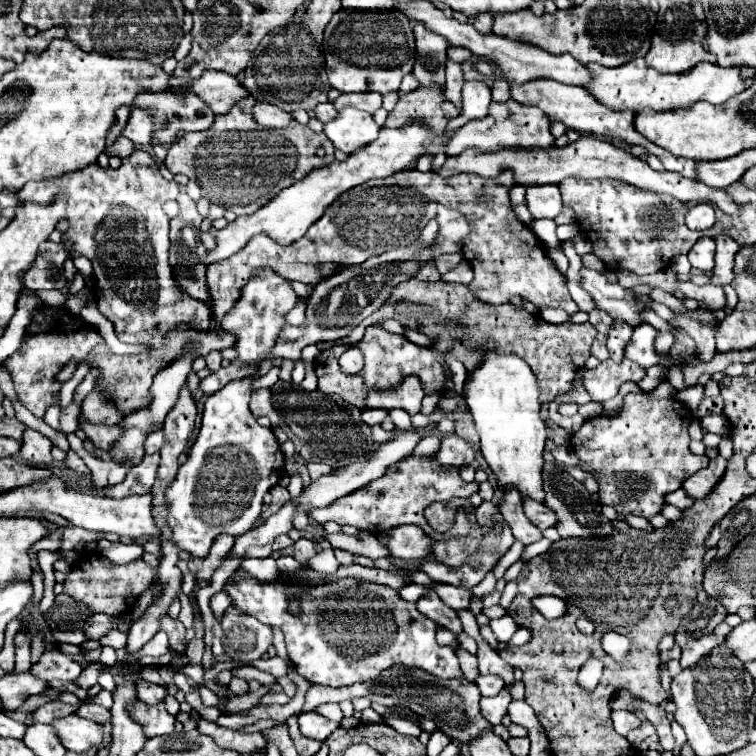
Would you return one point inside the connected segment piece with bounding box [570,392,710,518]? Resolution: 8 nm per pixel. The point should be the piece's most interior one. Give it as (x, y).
(642, 454)

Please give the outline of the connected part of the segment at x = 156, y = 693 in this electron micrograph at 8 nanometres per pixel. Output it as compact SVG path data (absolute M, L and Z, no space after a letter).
M138 680L136 682L136 692L138 692L138 698L146 704L158 704L164 700L166 696L166 688L164 686L158 686L158 684L150 684L146 680Z

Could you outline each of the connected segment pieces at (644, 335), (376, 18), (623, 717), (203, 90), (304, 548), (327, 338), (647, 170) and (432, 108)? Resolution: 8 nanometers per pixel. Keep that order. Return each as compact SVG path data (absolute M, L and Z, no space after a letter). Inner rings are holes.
M644 324L644 326L634 328L632 342L626 346L626 358L638 362L644 368L658 366L660 360L662 360L662 354L654 346L656 334L658 332L650 324Z
M340 10L326 26L322 46L330 86L340 92L394 92L402 78L412 72L416 58L412 24L402 12Z
M620 710L620 712L612 712L612 720L614 720L614 728L626 736L630 730L638 728L642 722L640 718L634 714L634 712L628 712L628 710Z
M204 72L202 78L192 84L192 90L212 106L212 112L226 114L242 98L250 96L248 88L232 74L224 72Z
M300 538L298 542L294 542L294 558L296 558L302 566L306 566L308 560L310 560L314 554L316 554L316 550L314 550L314 542L312 542L312 540Z
M414 242L406 248L396 248L392 252L384 252L380 256L374 256L360 266L344 268L342 274L328 278L328 282L320 282L308 300L304 324L302 326L284 324L272 352L262 360L292 358L292 360L301 361L305 365L305 377L301 382L301 387L305 392L316 391L318 381L314 362L302 359L300 356L302 348L308 344L316 344L316 342L336 342L336 340L348 336L352 328L356 328L364 318L368 318L372 312L376 312L388 300L388 296L390 296L388 290L392 290L396 284L400 284L400 282L404 282L416 274L416 262L418 260L424 260L424 262L432 260L430 252L432 252L432 246L424 248L420 242ZM402 260L412 260L412 262L402 262Z
M582 136L580 140L564 146L564 148L548 148L548 150L502 150L498 154L484 154L480 150L464 150L458 156L448 156L442 170L438 170L440 176L454 176L460 172L474 172L478 176L484 178L494 178L496 174L500 174L502 168L510 168L514 170L514 178L518 184L524 186L532 186L536 182L552 182L558 184L568 176L574 178L614 178L614 180L622 180L626 184L632 184L636 188L642 190L650 190L650 192L660 192L660 194L670 194L680 202L716 202L716 206L726 212L726 214L736 214L736 202L732 202L732 198L724 192L724 190L712 190L708 186L704 186L702 182L696 180L686 180L676 172L656 172L648 166L648 162L642 162L640 158L634 158L632 154L628 154L622 148L616 148L614 144L606 142L606 140L598 140L594 136Z
M418 88L414 92L402 94L394 112L386 118L386 128L402 128L412 120L424 122L434 134L442 134L448 118L442 114L444 92L432 88Z

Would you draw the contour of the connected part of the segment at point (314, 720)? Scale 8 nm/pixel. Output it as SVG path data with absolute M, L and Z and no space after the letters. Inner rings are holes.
M304 712L298 716L298 720L300 720L300 732L318 742L324 742L338 728L336 722L324 718L318 712Z

